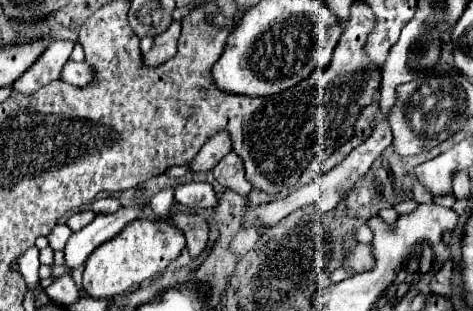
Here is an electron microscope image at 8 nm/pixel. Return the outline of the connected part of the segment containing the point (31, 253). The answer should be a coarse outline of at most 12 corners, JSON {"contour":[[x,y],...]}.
{"contour":[[28,249],[16,269],[28,287],[38,285],[38,249]]}

